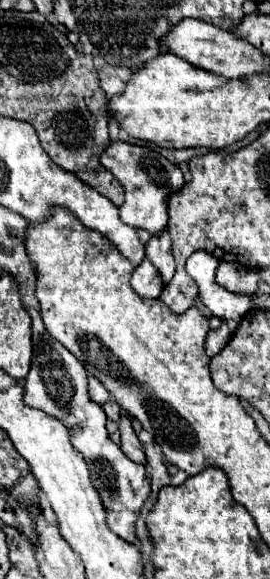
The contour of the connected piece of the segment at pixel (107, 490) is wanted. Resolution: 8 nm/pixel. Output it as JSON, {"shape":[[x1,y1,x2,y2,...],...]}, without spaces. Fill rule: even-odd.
{"shape":[[28,309,32,317,32,341,34,341,34,357,28,377,24,379,24,401,28,407,42,409,44,413,60,419,70,435,70,443,84,455,90,479,94,487,100,493,102,505,106,509,106,523,108,527,120,535,124,541,134,543,134,523,142,509,144,499,150,493,150,481,144,465,138,465,130,461,122,449,110,439,106,431,106,413,102,405,94,403,88,395,88,375,82,367,82,361,78,361,62,343,58,343,50,333,46,331,42,317,38,315,38,309]]}

